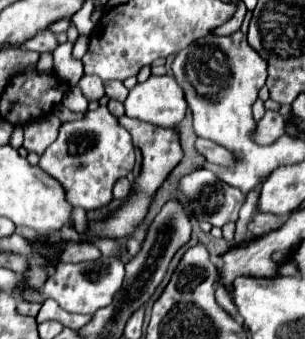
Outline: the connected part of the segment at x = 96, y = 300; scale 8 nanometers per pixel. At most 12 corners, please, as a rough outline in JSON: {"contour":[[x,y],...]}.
{"contour":[[119,257],[53,265],[43,285],[67,313],[95,313],[123,287]]}

